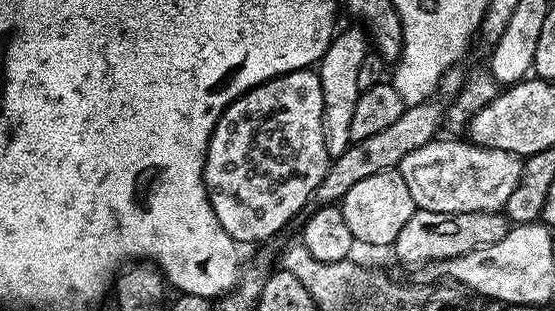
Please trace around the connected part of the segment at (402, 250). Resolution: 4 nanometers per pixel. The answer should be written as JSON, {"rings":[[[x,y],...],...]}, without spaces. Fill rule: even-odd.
{"rings":[[[418,209],[411,215],[411,219],[407,219],[403,231],[399,231],[399,235],[393,240],[391,252],[405,265],[424,267],[435,261],[467,255],[467,251],[475,251],[491,243],[499,243],[499,239],[503,239],[503,235],[507,235],[510,228],[511,222],[504,212],[440,213]]]}

